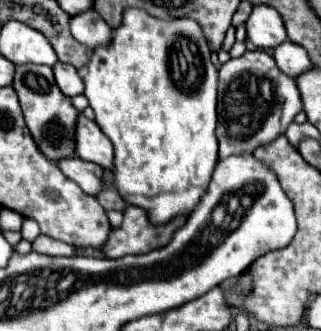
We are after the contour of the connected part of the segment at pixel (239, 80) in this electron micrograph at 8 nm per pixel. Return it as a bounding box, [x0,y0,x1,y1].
[219,51,303,161]

